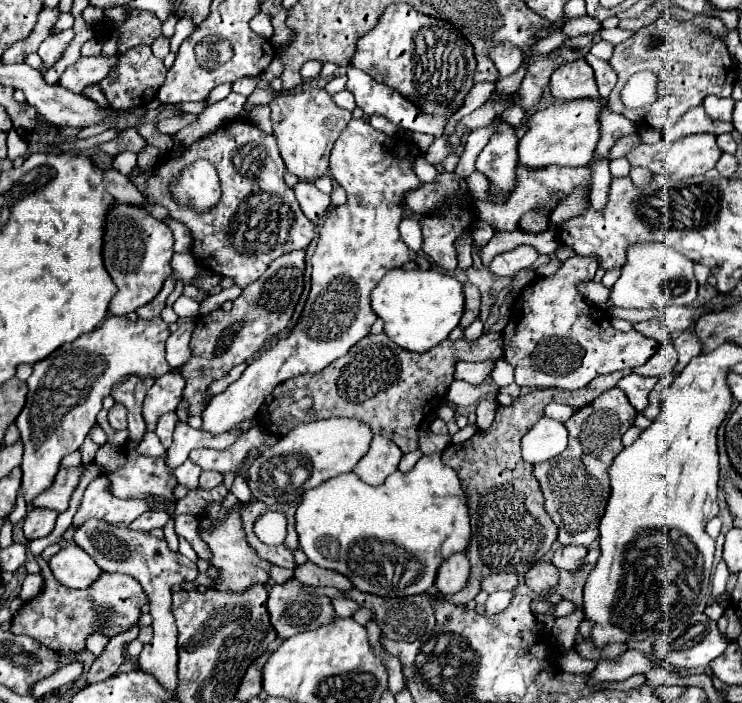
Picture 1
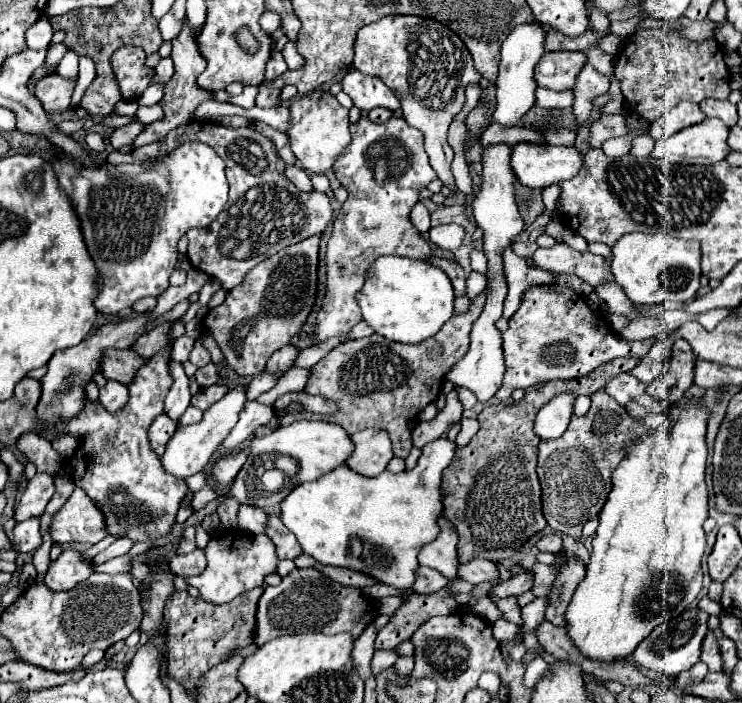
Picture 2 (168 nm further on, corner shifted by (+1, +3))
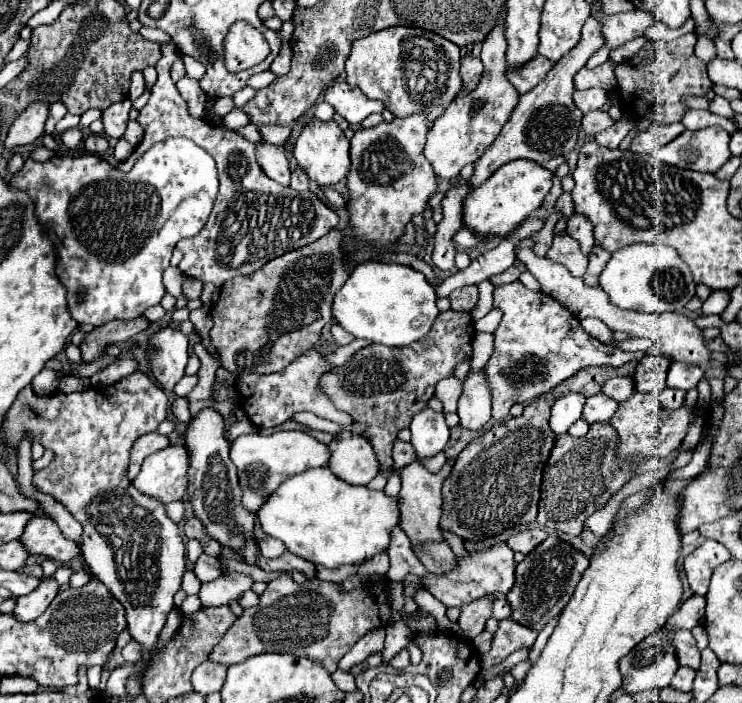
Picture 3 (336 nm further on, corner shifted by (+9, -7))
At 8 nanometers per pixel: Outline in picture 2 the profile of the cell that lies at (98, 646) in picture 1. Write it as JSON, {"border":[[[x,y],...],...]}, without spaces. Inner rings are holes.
{"border":[[[92,649],[83,659],[81,665],[83,669],[88,670],[98,662],[100,662],[105,656],[105,652],[99,649]]]}

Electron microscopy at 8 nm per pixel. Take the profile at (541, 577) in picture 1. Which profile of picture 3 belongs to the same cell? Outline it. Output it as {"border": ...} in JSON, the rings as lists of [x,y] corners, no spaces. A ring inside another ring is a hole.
{"border":[[[483,597],[475,603],[469,603],[469,605],[461,607],[459,627],[461,627],[465,637],[475,639],[485,629],[485,621],[493,615],[493,603],[495,603],[495,599]]]}

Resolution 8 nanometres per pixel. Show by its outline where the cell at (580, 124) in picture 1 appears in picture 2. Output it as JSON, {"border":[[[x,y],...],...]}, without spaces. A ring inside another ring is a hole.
{"border":[[[519,143],[511,153],[511,169],[517,181],[531,189],[543,191],[545,187],[575,177],[581,169],[581,155],[575,147],[535,147]]]}

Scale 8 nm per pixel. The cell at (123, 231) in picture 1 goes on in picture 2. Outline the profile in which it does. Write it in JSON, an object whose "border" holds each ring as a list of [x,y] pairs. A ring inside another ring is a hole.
{"border":[[[201,141],[183,143],[171,155],[149,165],[101,163],[97,167],[83,167],[71,159],[55,159],[49,163],[59,181],[59,189],[71,199],[79,217],[85,245],[101,279],[93,305],[105,315],[115,315],[143,297],[159,297],[169,287],[169,277],[177,267],[177,241],[191,227],[207,227],[215,221],[227,203],[229,187],[225,179],[225,163],[211,145],[203,145]]]}

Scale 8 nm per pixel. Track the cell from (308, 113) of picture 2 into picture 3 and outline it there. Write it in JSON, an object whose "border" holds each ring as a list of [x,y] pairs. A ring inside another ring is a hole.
{"border":[[[313,117],[313,121],[303,127],[301,135],[297,137],[293,153],[295,153],[295,159],[301,165],[301,169],[317,185],[335,185],[335,183],[343,181],[345,175],[347,175],[347,169],[351,165],[351,161],[349,161],[349,141],[343,135],[343,131],[339,129],[339,125],[333,123],[333,121],[321,121],[317,117]]]}

